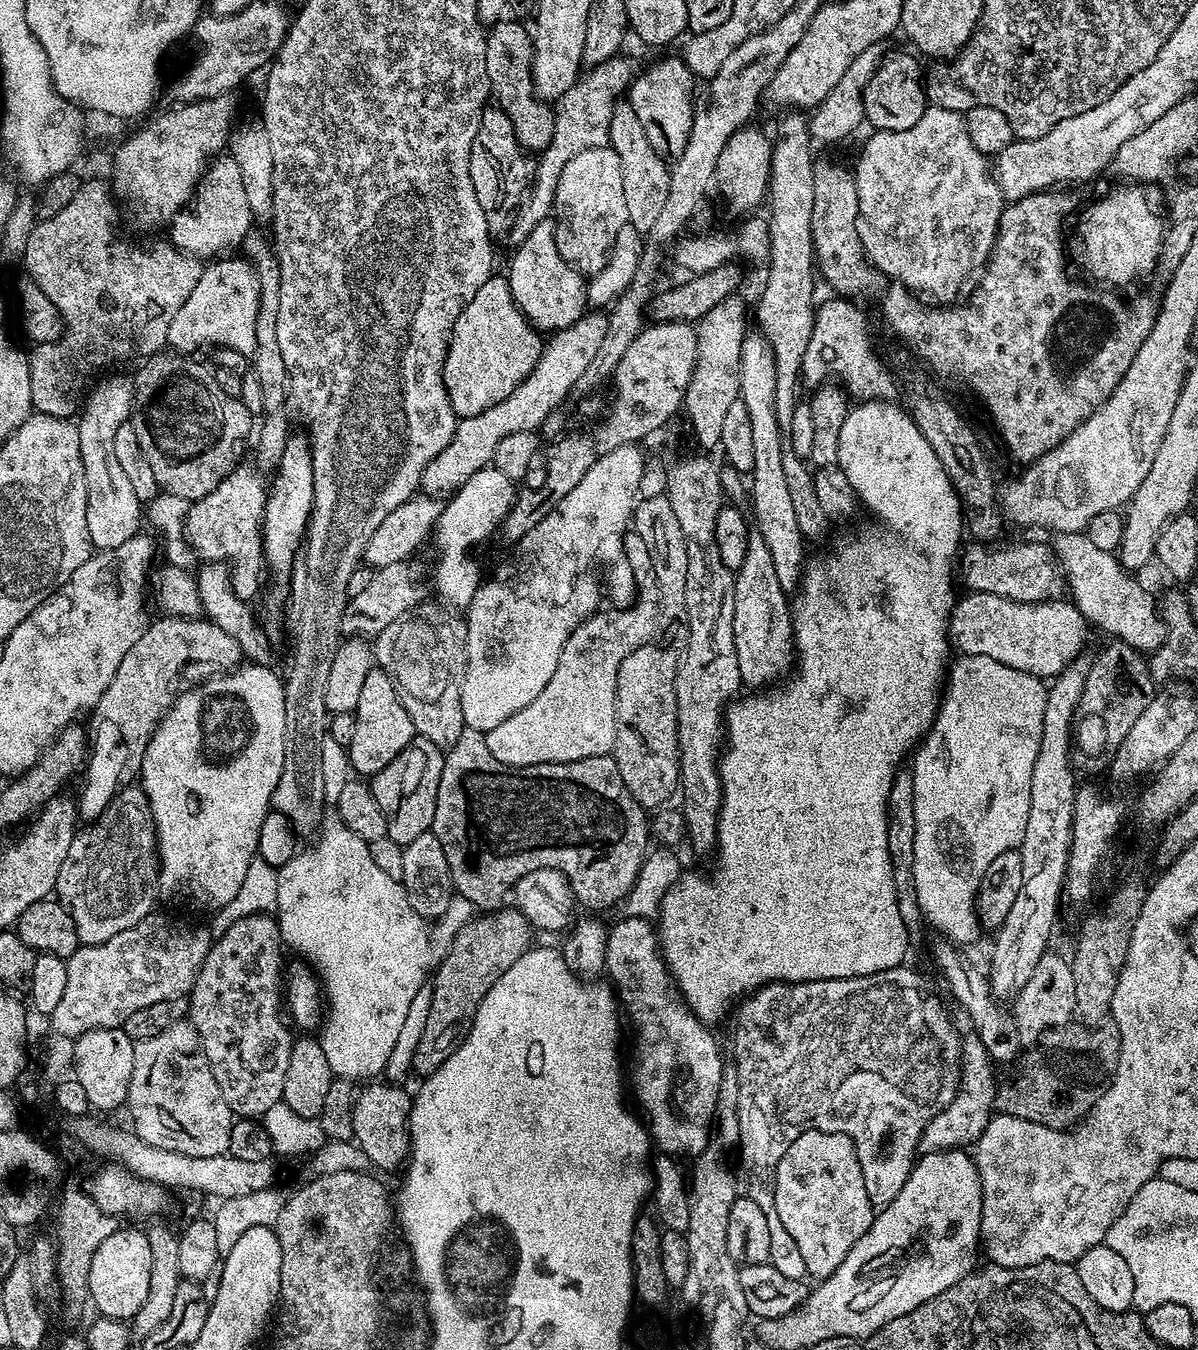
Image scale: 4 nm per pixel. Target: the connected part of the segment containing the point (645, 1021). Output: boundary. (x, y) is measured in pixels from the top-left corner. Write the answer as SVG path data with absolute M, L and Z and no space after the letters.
M639 916L623 919L611 925L604 967L606 976L613 980L615 995L626 1016L628 1011L636 1031L636 1061L632 1064L632 1076L630 1072L630 1088L636 1091L642 1116L644 1111L643 1119L651 1143L655 1147L657 1144L663 1155L695 1158L708 1144L714 1128L716 1099L724 1068L711 1068L708 1064L696 1068L691 1060L692 1048L700 1052L714 1051L713 1029L701 1022L685 1004L668 965L664 963L653 925L651 928L648 925L651 923Z

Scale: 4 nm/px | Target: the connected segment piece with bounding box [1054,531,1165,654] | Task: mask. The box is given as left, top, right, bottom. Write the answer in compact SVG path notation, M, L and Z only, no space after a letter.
M1083 531L1062 532L1055 539L1054 551L1064 573L1071 603L1076 605L1076 609L1089 625L1096 627L1097 624L1121 645L1129 644L1145 654L1151 654L1160 648L1164 642L1165 627L1160 620L1157 597L1152 597L1132 577L1135 575L1126 571L1117 553L1102 550L1102 546L1094 546L1094 542L1090 542L1090 538Z

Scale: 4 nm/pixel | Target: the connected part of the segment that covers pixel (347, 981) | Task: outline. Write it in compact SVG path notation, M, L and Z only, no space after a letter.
M335 814L325 815L320 831L315 837L313 848L297 851L290 862L286 862L276 873L278 878L278 902L274 909L274 915L280 925L280 939L285 945L297 948L303 959L318 973L322 981L322 992L326 997L326 1019L323 1021L324 1033L318 1036L322 1050L326 1054L326 1062L330 1062L330 1070L333 1077L343 1078L353 1082L368 1082L379 1077L386 1066L386 1058L390 1058L390 1050L394 1050L394 1042L398 1033L402 1030L402 1022L406 1019L406 1013L410 1011L410 1001L414 994L418 994L420 988L425 987L430 976L432 964L432 940L428 937L428 928L425 917L417 914L410 906L410 902L404 893L404 885L395 875L387 876L374 861L368 860L369 841L363 840L358 834L350 831L339 816Z

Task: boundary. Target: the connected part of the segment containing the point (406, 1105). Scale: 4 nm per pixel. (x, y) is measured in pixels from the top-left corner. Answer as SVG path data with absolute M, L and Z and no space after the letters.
M368 1082L361 1088L364 1089L355 1093L352 1102L353 1141L368 1156L375 1169L392 1170L403 1163L408 1152L407 1123L413 1097L407 1096L403 1087L387 1082Z

